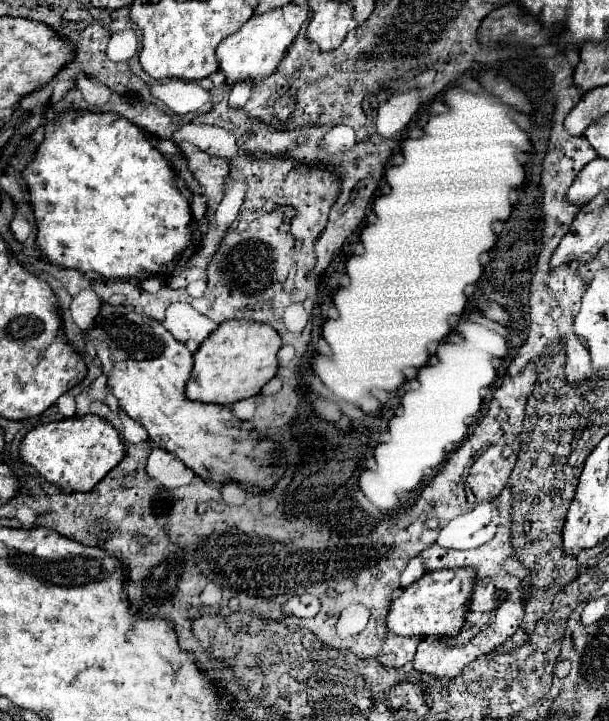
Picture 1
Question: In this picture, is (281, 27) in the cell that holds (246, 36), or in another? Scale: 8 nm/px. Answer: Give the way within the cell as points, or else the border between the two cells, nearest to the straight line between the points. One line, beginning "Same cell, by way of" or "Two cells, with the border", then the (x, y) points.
Same cell, by way of (263, 33)

